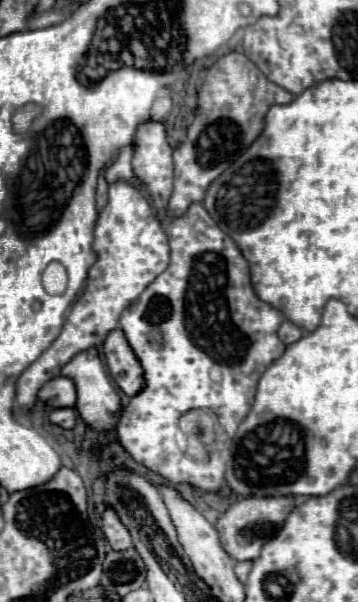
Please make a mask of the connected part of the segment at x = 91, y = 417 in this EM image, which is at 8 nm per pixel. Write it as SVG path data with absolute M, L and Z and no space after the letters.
M87 349L79 355L75 355L63 369L61 373L69 379L73 379L75 387L77 387L77 411L81 415L81 419L95 431L109 431L117 425L119 417L121 417L121 397L117 395L117 391L113 389L103 365L101 365L101 359L97 355L97 349Z

